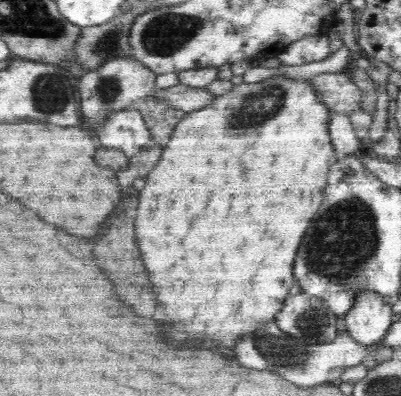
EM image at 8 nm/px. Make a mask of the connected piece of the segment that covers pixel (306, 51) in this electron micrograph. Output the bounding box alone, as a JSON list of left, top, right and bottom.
[277,36,330,65]

